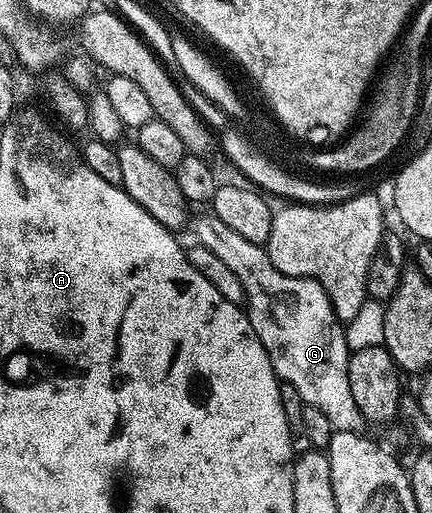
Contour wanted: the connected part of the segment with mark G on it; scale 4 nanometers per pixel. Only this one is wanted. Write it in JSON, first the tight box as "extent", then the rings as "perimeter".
{"extent":[193,215,366,433],"perimeter":[[[206,215],[193,225],[196,244],[207,247],[235,271],[245,288],[249,322],[273,364],[273,370],[284,384],[299,391],[302,402],[317,407],[327,415],[334,430],[355,433],[366,428],[365,417],[355,407],[351,383],[345,385],[349,354],[345,341],[346,326],[333,325],[337,316],[333,304],[318,281],[309,277],[283,275],[271,263],[268,252],[255,243],[247,243],[243,235],[231,231],[218,217]]]}

